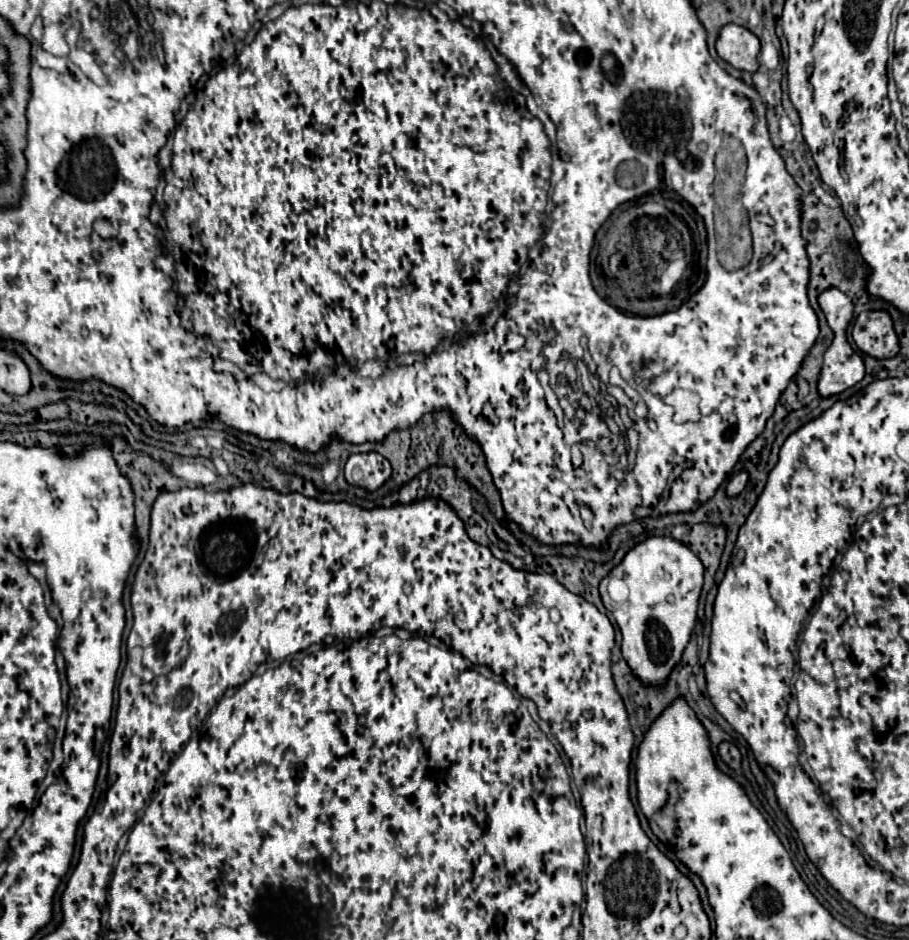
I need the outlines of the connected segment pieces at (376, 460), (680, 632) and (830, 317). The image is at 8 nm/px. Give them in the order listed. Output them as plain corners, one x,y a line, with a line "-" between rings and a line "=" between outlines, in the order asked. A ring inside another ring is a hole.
377,452
351,454
345,464
345,480
367,490
379,488
391,476
389,462
=
651,536
639,544
635,544
621,560
621,564
617,564
599,584
599,592
601,592
601,600
605,604
605,608
609,612
613,612
615,622
623,634
623,644
621,644
621,652
627,660
627,664
631,666
631,670
635,672
635,676
639,676
643,680
643,684
663,684
665,676
669,676
669,672
673,670
673,666
681,660
681,652
689,642
691,630
695,626
695,618
697,618
697,602
699,602
699,594
703,588
703,564
701,560
689,550
685,548
685,544
669,538
669,536
-
611,578
621,578
627,586
629,586
629,598
623,604
617,604
609,598
607,592
607,584
=
821,294
819,306
829,322
831,328
847,328
851,316
853,316
853,302
845,294

